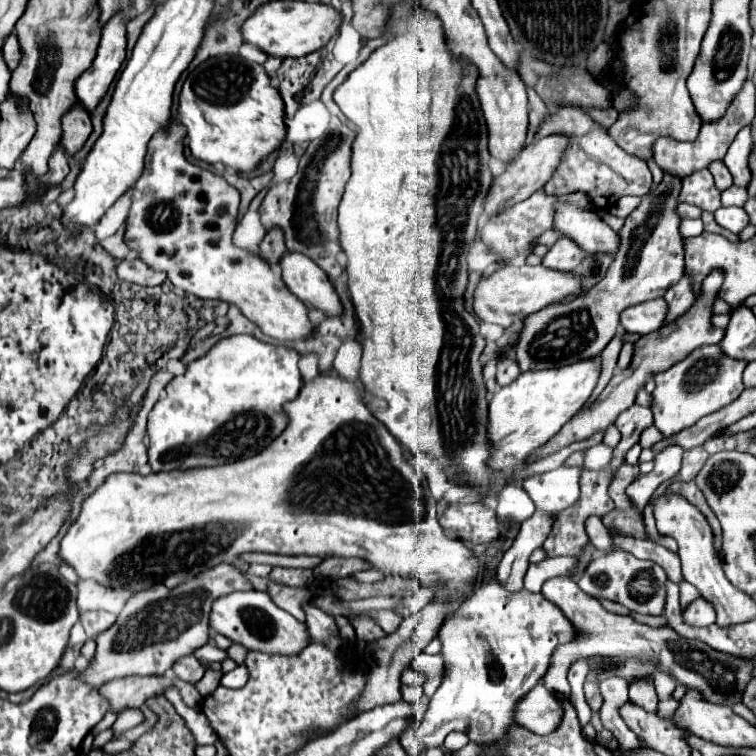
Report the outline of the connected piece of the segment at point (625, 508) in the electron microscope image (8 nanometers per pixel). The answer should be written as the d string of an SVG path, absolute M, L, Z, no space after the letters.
M623 463L619 467L617 477L613 479L613 483L609 487L609 495L611 495L613 503L615 503L615 509L609 515L605 515L601 521L609 529L617 529L617 531L623 531L627 535L647 539L645 525L643 525L643 515L635 509L633 501L625 493L627 485L635 477L639 477L639 467L633 467L633 465L627 465L627 463Z

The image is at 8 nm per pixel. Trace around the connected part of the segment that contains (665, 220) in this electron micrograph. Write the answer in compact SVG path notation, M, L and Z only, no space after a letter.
M665 175L653 195L645 195L641 205L625 219L619 231L619 251L605 275L583 299L567 305L551 305L529 315L523 323L517 359L521 371L551 369L571 365L579 359L599 355L603 347L615 337L619 327L619 313L625 307L643 301L659 299L669 287L683 277L683 237L679 235L679 215L675 213L681 179Z

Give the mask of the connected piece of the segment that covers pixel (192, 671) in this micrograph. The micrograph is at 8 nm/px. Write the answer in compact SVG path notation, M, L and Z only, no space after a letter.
M183 657L179 659L175 665L173 665L173 673L183 679L183 681L189 681L189 683L197 683L203 675L205 675L205 667L193 657Z

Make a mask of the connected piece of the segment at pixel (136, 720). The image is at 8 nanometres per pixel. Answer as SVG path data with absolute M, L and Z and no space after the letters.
M127 709L127 711L123 711L123 713L117 717L115 725L113 725L115 735L119 735L119 733L123 733L123 731L127 731L127 729L133 729L135 725L143 723L143 719L145 719L145 717L143 717L141 709Z

